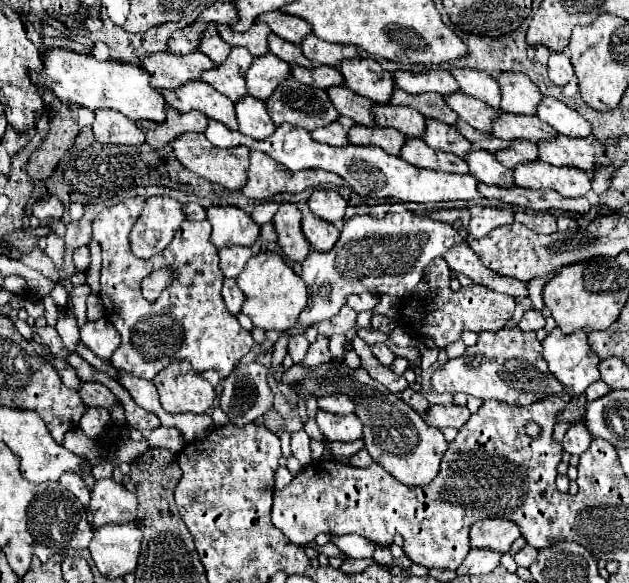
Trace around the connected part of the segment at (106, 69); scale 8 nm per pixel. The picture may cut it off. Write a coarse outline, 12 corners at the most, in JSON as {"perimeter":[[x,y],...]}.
{"perimeter":[[66,49],[32,79],[62,103],[166,119],[150,75]]}

